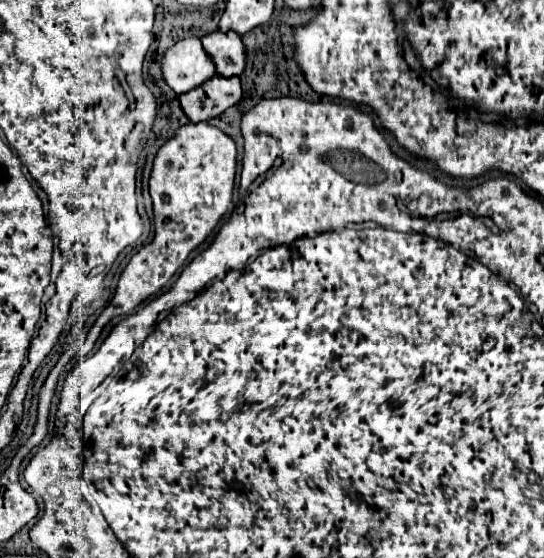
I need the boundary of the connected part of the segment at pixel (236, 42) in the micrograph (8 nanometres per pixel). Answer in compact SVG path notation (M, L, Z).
M233 31L229 33L209 33L201 37L201 43L217 67L217 75L233 77L241 75L245 69L245 47L241 37Z

